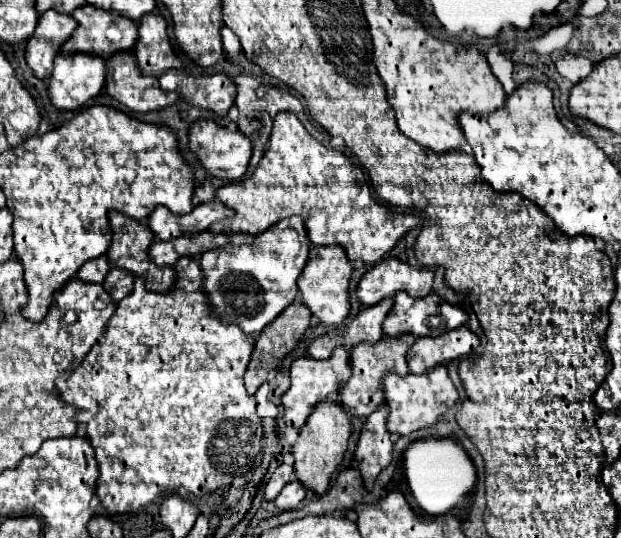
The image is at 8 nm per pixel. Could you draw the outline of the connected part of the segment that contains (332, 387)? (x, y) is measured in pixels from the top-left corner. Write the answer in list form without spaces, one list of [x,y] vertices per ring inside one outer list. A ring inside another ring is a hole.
[[[337,346],[333,356],[327,360],[313,360],[313,358],[297,358],[291,364],[291,388],[283,394],[283,408],[285,408],[285,424],[301,428],[307,416],[313,412],[315,404],[327,400],[331,394],[339,392],[339,388],[351,376],[351,350],[345,346]]]

